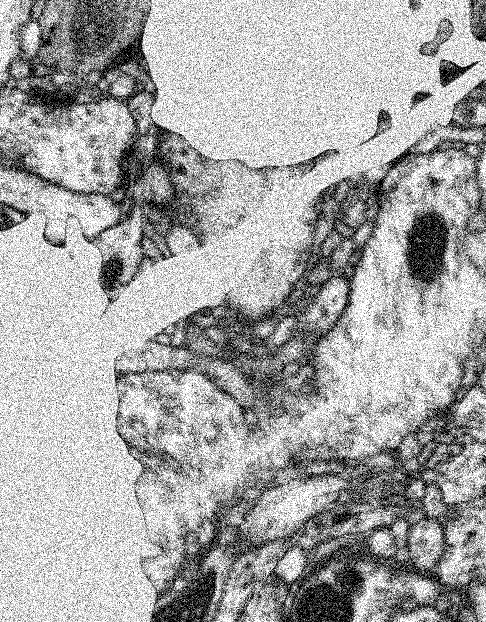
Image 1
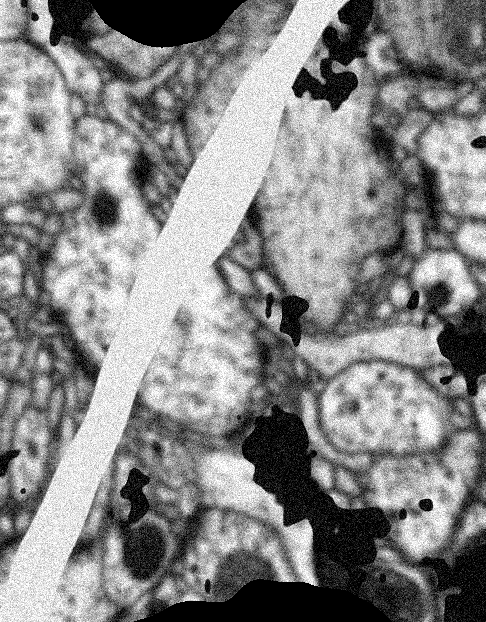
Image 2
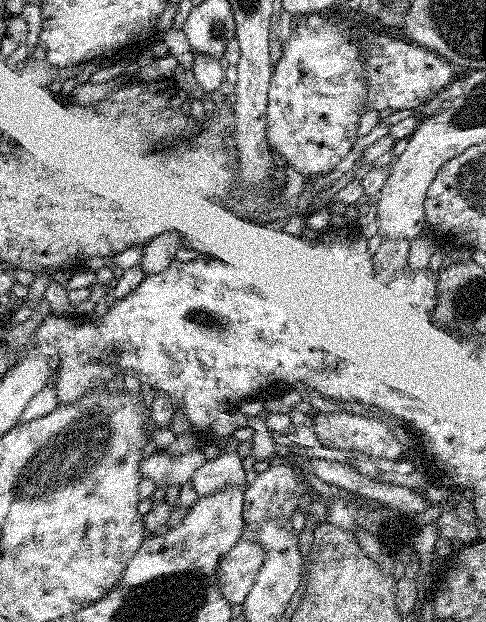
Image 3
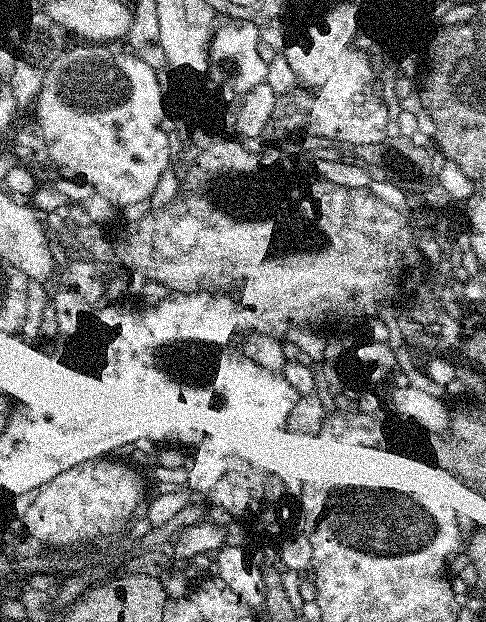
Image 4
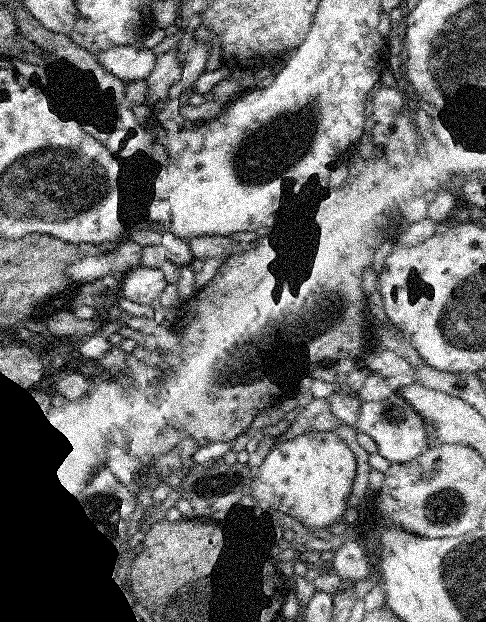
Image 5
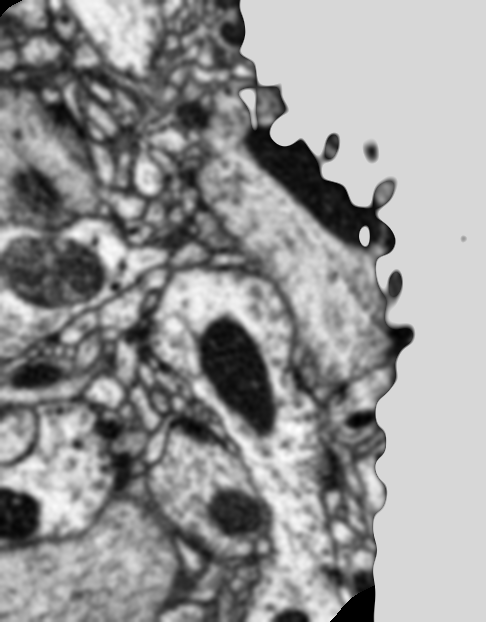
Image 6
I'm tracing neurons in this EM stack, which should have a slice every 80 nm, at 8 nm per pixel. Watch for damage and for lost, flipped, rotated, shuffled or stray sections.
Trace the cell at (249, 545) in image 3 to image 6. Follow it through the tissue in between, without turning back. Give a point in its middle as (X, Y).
(13, 434)

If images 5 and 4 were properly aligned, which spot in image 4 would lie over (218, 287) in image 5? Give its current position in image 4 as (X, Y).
(294, 322)

